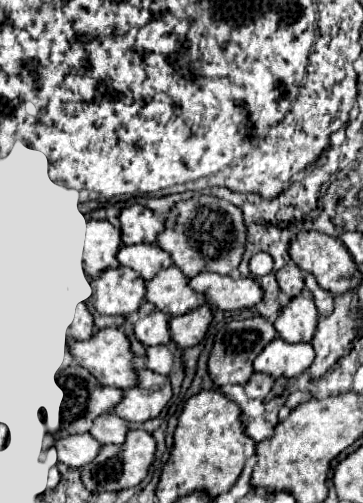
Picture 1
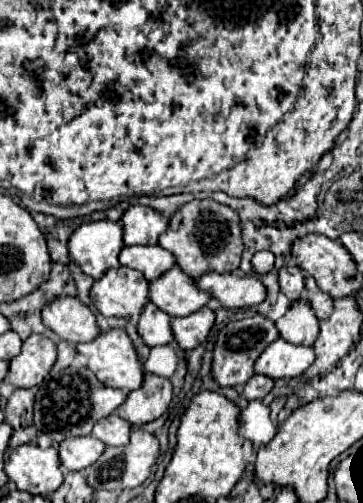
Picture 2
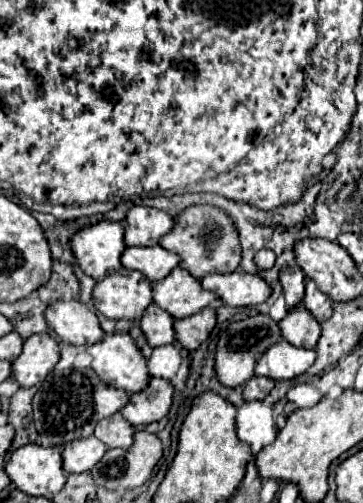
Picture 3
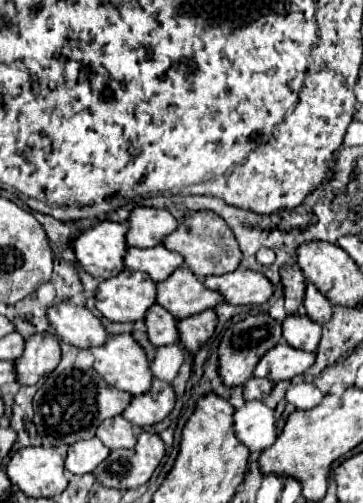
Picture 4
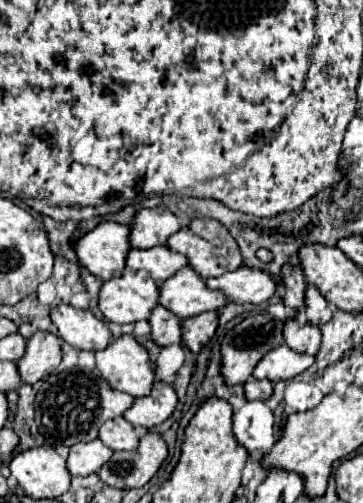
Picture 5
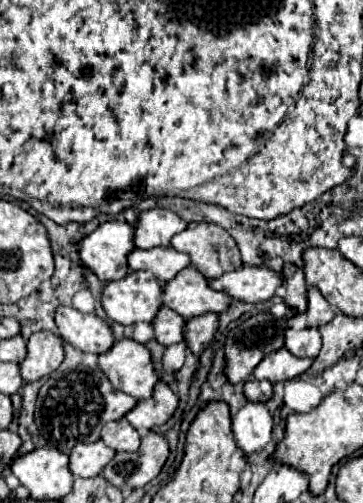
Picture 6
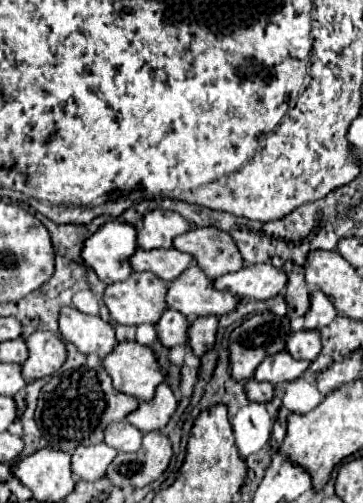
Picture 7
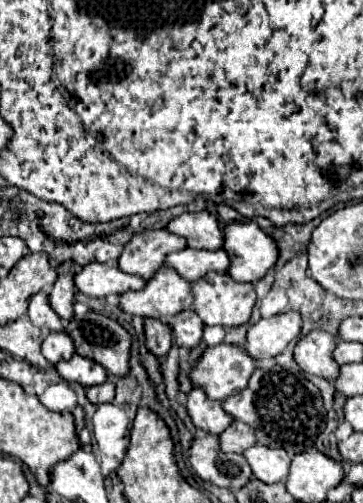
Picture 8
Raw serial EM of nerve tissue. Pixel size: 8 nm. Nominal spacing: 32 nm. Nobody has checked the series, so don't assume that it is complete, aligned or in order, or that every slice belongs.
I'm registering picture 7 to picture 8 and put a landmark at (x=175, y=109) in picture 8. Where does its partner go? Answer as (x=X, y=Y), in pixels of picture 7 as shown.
(x=187, y=109)

